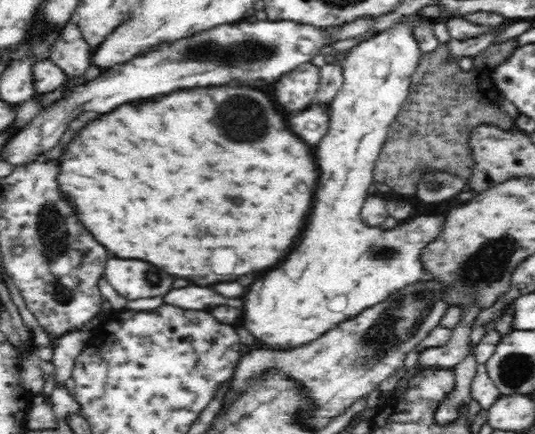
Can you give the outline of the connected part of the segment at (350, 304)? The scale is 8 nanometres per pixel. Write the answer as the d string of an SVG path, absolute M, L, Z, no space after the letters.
M410 17L405 18L402 23L394 26L394 28L381 32L369 40L360 42L358 45L354 46L348 52L348 56L341 61L342 71L344 71L344 84L342 84L342 90L336 94L335 98L332 98L330 102L330 120L329 129L325 134L325 137L320 141L320 146L316 150L318 154L318 164L322 166L322 186L318 188L318 206L314 208L312 212L312 218L308 228L306 228L306 238L302 240L302 246L298 246L298 250L294 250L294 254L290 256L290 262L284 262L278 270L266 274L264 278L260 278L258 282L254 282L248 290L248 294L244 296L244 316L242 316L242 326L252 334L256 336L264 346L270 346L270 348L276 348L276 350L298 350L298 348L306 348L316 342L318 338L322 338L326 332L337 328L342 325L342 322L350 321L352 318L356 318L358 314L362 314L364 310L372 308L384 302L386 298L390 298L392 294L399 292L402 289L408 288L408 286L414 286L418 282L422 282L426 278L425 272L423 272L422 265L419 264L419 254L422 247L433 239L434 234L438 234L438 218L434 216L420 216L420 218L411 218L407 221L401 221L399 225L393 229L382 229L380 226L370 226L370 223L366 223L362 219L362 204L364 204L365 199L369 197L368 190L370 186L376 183L374 178L374 170L376 166L376 161L378 157L382 156L382 147L387 140L389 130L391 128L392 122L398 116L399 110L402 108L403 103L409 94L409 76L415 69L415 64L418 62L419 54L422 53L418 48L418 45L413 41L411 37L412 27L416 24L415 18Z

